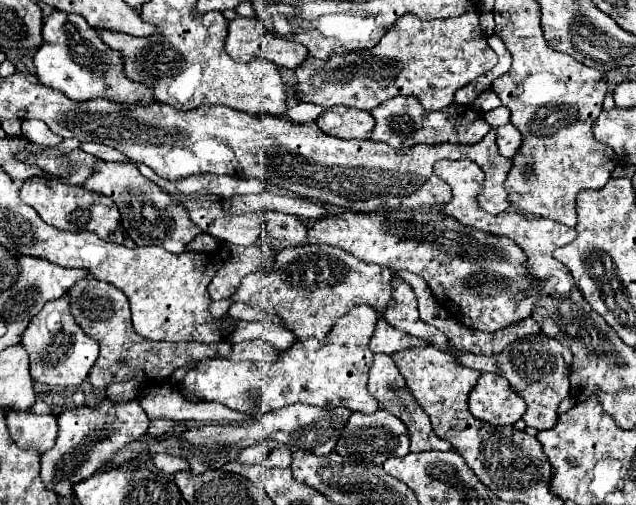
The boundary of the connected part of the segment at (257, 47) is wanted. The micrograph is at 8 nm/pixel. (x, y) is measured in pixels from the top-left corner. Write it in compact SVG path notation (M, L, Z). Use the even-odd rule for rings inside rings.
M235 17L229 23L227 35L227 53L235 61L251 61L251 59L267 59L277 67L295 69L307 57L307 49L301 43L281 39L267 31L257 17Z

